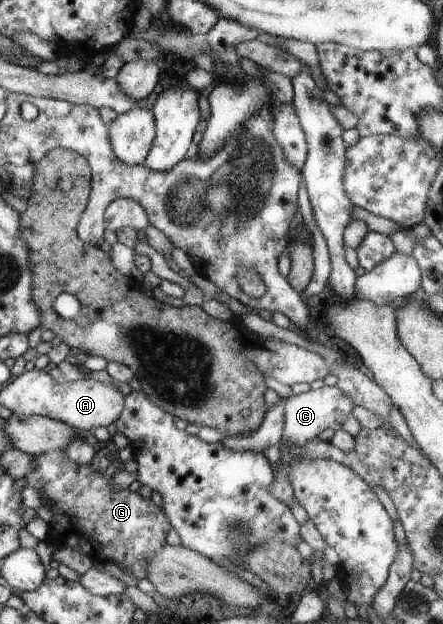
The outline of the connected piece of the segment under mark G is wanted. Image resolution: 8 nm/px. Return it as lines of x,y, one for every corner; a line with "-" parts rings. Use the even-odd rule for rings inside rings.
65,449
33,455
33,461
33,467
23,478
45,506
49,527
44,541
58,547
69,547
97,562
113,563
125,572
130,569
131,576
138,582
147,579
147,559
161,551
166,544
167,533
172,529
163,505
155,504
129,487
116,491
112,487
112,479
104,477
103,467
95,470
91,463
77,465
67,459

